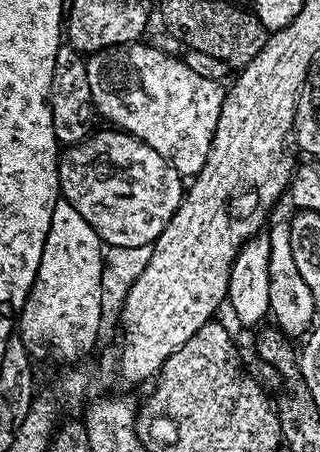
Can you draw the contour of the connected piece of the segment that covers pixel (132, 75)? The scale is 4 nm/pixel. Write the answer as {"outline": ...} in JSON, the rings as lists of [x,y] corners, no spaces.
{"outline":[[[137,41],[125,46],[113,46],[95,51],[85,60],[88,87],[91,89],[93,110],[107,119],[119,131],[126,131],[144,141],[164,161],[168,161],[183,177],[193,177],[204,169],[208,149],[216,133],[216,121],[220,121],[220,105],[224,87],[221,82],[200,77],[189,69],[181,58],[158,51],[149,42]]]}

